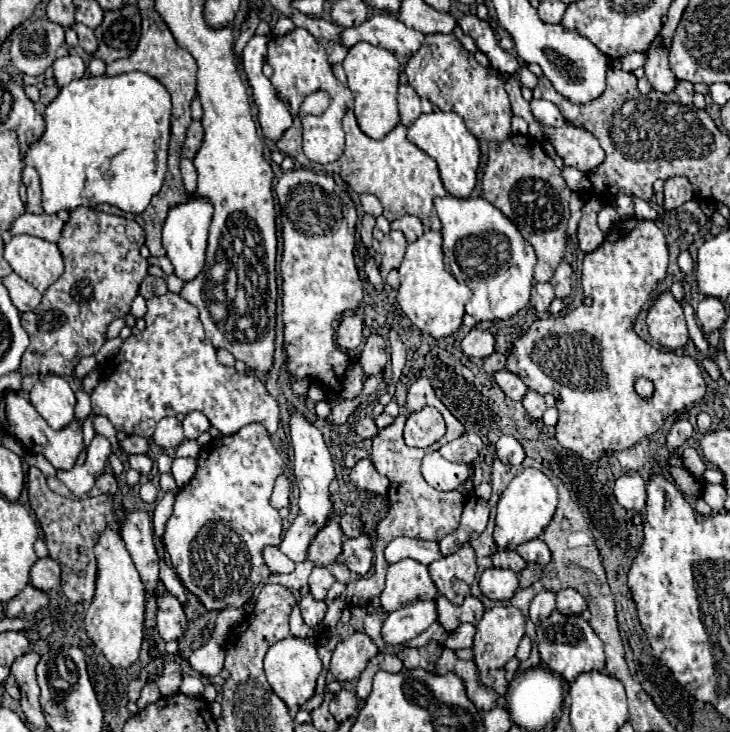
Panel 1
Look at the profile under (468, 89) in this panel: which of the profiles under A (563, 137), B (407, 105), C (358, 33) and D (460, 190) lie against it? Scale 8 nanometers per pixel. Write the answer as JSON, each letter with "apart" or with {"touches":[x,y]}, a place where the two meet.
{"A":{"touches":[508,98]},"B":{"touches":[418,94]},"C":{"touches":[417,49]},"D":{"touches":[461,118]}}

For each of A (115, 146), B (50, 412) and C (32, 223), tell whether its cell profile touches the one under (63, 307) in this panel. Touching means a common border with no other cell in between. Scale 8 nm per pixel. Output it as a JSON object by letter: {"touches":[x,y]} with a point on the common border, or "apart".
{"A":{"touches":[80,206]},"B":{"touches":[56,374]},"C":{"touches":[61,232]}}

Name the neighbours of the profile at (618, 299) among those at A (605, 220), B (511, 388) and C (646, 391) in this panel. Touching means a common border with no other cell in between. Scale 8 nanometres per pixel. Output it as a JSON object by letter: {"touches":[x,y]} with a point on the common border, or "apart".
{"A":{"touches":[611,227]},"B":{"touches":[518,377]},"C":{"touches":[638,394]}}

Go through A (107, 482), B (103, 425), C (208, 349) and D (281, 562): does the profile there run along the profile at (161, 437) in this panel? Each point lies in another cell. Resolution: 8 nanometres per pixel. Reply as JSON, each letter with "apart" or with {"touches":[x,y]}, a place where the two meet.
{"A":"apart","B":"apart","C":{"touches":[159,421]},"D":"apart"}

